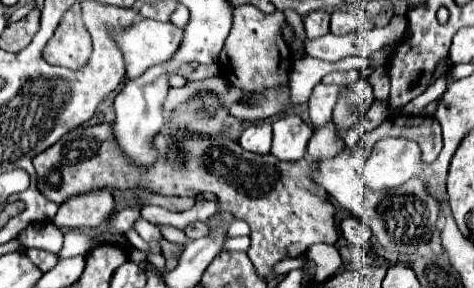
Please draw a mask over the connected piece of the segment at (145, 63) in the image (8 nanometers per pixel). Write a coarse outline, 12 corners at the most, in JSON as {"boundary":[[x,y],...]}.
{"boundary":[[141,18],[107,28],[123,54],[127,78],[179,48],[183,30]]}

